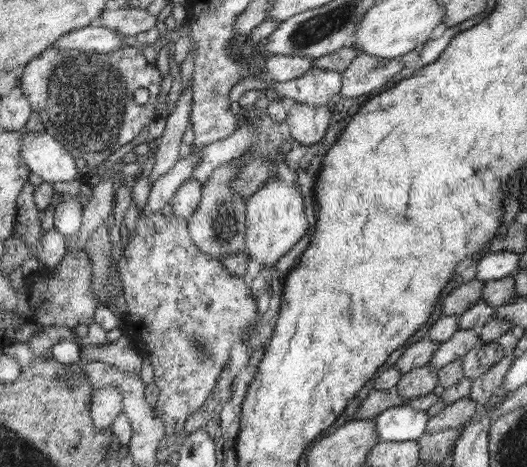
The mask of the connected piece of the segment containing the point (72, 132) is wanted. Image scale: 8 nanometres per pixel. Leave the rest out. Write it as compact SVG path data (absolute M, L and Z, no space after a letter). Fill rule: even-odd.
M53 46L23 68L19 86L30 101L30 106L41 116L45 132L65 145L72 156L85 159L89 165L101 166L119 147L134 142L135 137L155 119L155 110L160 109L155 107L155 103L161 93L161 73L157 71L156 64L143 55L140 47L123 46L104 54ZM141 87L150 91L150 98L144 105L137 104L133 98L133 93Z

